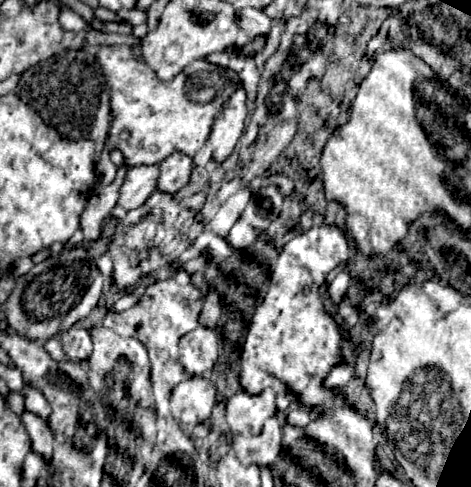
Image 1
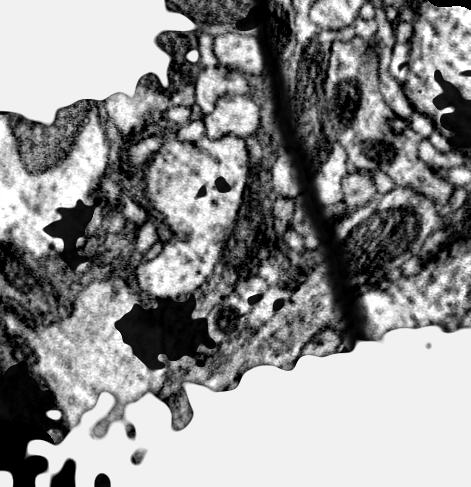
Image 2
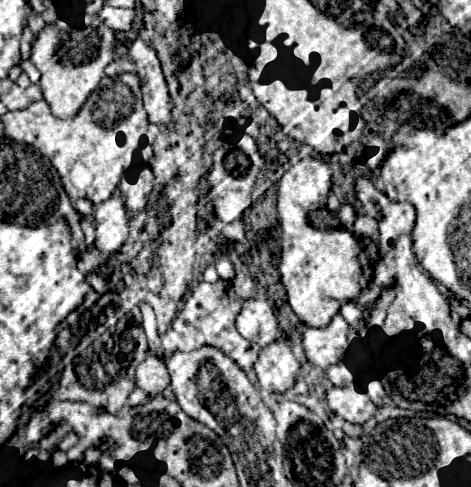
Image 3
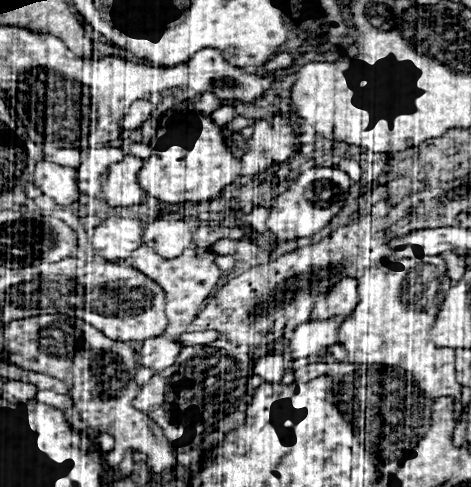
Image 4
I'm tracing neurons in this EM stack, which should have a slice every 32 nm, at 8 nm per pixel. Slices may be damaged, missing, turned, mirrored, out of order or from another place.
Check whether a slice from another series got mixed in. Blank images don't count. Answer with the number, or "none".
none

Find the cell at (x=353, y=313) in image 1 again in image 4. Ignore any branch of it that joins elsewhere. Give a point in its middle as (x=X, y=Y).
(x=209, y=100)

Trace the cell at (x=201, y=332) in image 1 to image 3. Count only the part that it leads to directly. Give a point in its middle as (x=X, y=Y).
(x=257, y=321)

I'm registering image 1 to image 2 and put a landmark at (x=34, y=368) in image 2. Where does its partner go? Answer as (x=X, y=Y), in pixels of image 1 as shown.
(x=443, y=165)

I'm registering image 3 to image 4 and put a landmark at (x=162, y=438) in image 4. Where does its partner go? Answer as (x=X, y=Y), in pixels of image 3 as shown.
(x=73, y=403)

